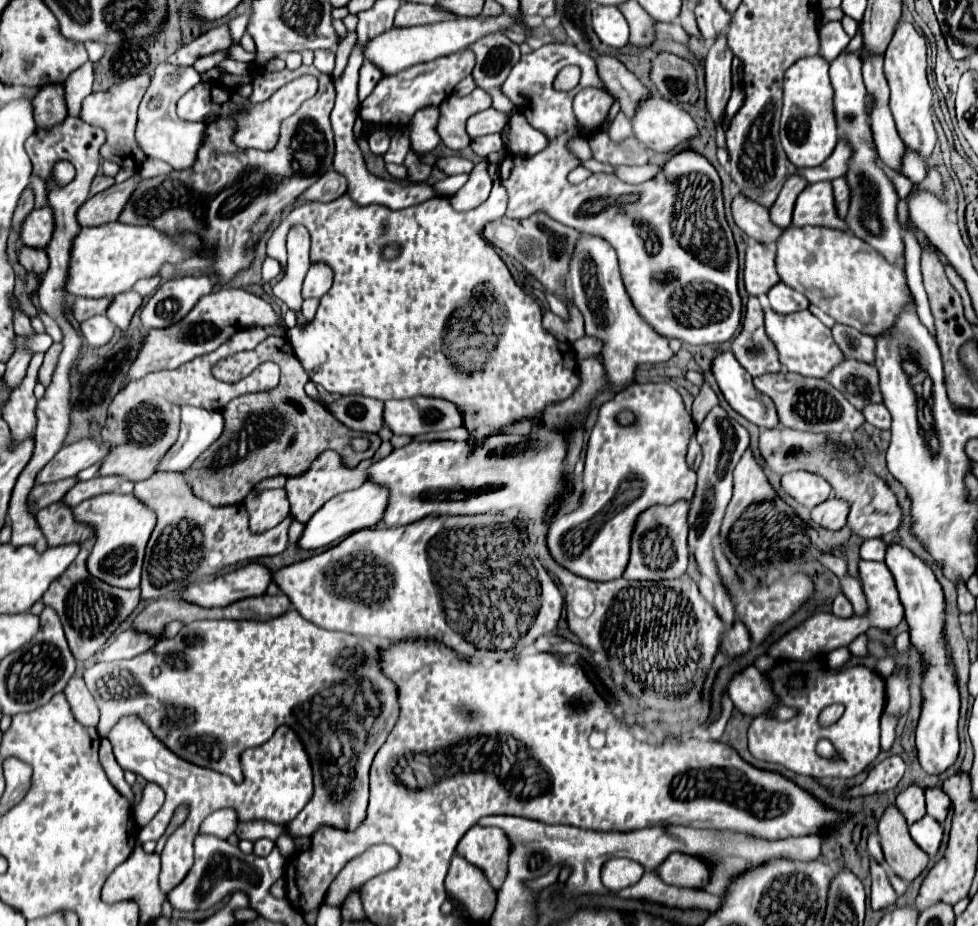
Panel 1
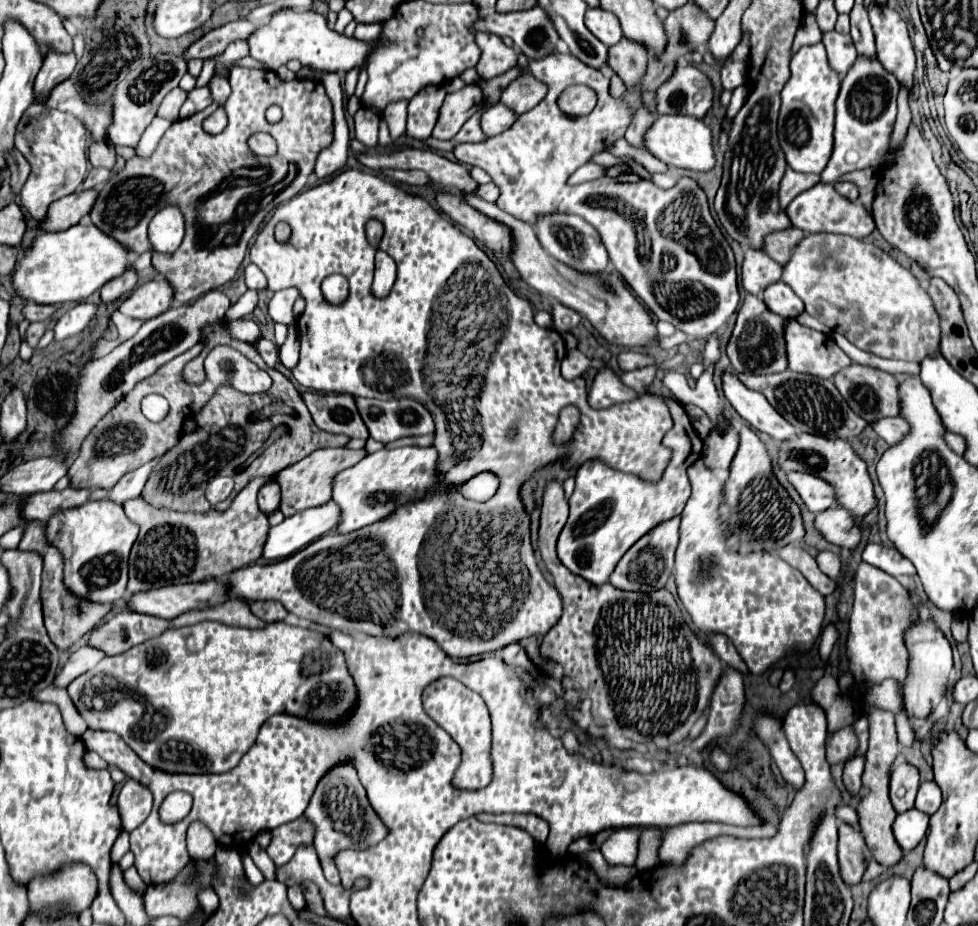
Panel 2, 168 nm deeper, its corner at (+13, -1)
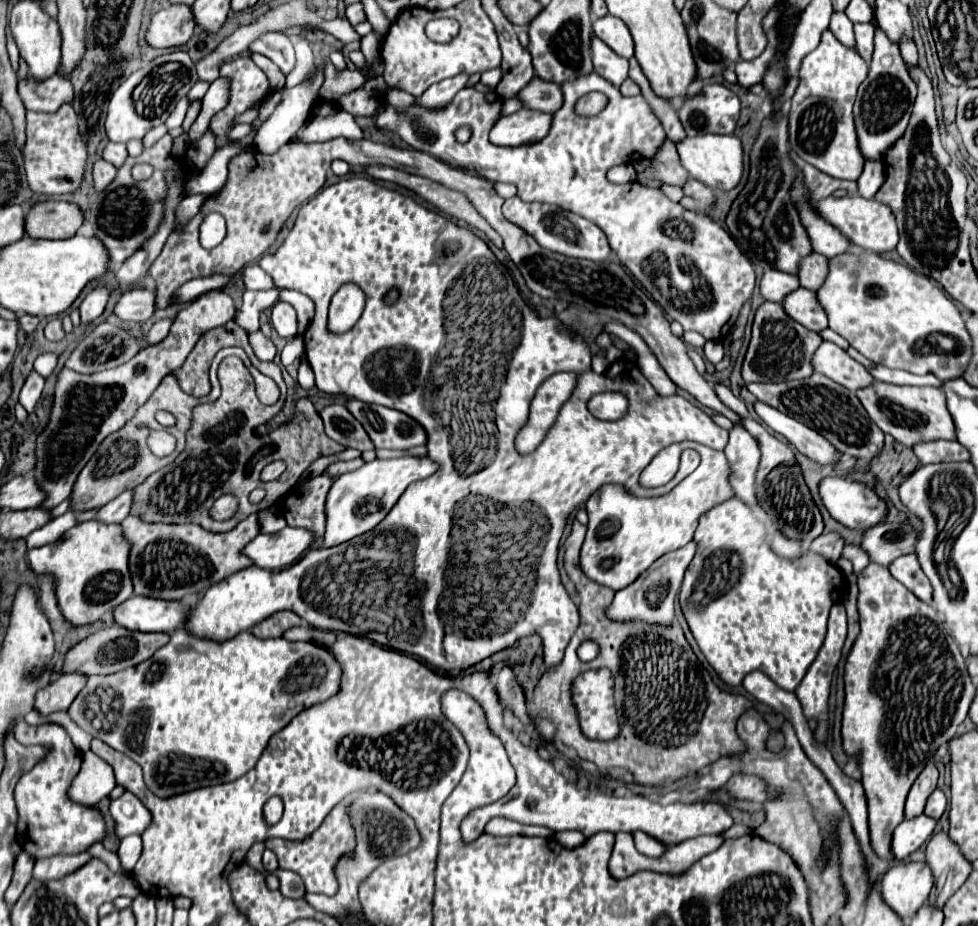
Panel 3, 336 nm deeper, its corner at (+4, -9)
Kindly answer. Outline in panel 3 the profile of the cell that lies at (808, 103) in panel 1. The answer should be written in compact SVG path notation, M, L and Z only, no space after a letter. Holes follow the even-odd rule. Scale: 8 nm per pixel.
M829 31L823 33L821 43L801 63L799 87L791 99L789 111L789 147L793 155L815 169L837 177L857 179L863 169L863 157L857 153L857 133L853 125L851 107L855 91L865 79L867 63L861 61L855 49L845 49Z

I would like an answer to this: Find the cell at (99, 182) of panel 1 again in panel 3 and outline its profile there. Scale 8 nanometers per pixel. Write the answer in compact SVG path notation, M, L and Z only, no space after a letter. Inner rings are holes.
M97 161L95 165L93 165L93 181L95 181L95 191L97 193L101 193L111 181L113 181L113 177L117 175L117 169L111 165L111 163L107 163L107 161Z

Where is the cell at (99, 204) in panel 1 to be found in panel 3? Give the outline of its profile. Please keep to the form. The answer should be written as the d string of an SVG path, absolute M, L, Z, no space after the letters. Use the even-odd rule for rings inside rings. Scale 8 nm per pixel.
M67 201L39 203L25 217L25 233L37 239L69 239L81 225L81 207Z

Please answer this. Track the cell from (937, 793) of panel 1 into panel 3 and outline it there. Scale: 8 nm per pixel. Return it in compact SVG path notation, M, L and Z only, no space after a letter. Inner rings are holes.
M935 789L935 791L931 793L931 797L927 799L927 805L925 805L925 815L933 817L933 819L941 819L941 815L945 813L945 809L947 809L947 799L945 799L943 791Z

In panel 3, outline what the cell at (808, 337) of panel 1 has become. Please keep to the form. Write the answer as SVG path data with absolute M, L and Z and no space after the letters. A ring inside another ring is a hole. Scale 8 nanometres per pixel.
M823 341L813 353L813 371L833 379L835 383L851 391L857 391L873 383L869 371L861 363L851 359L845 349L837 347L831 341Z

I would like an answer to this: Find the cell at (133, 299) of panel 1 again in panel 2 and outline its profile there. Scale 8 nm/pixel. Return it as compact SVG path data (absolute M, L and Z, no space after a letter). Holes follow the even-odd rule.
M134 267L126 269L124 275L114 277L112 281L108 281L108 285L104 285L104 287L100 289L100 293L102 293L102 303L112 303L114 299L118 299L118 297L122 297L124 293L132 291L132 289L136 287L136 283L138 283L138 273L134 271Z

